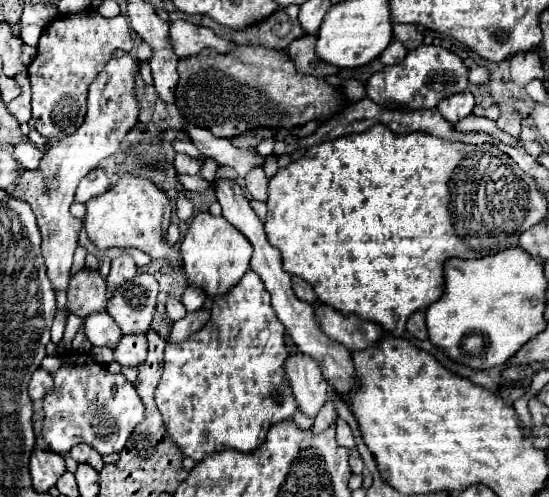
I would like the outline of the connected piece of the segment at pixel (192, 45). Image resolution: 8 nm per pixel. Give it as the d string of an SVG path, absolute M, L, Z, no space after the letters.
M174 21L170 23L170 45L178 57L190 57L200 53L202 49L214 49L220 53L230 51L236 47L234 43L220 39L208 27L198 27L188 21Z

